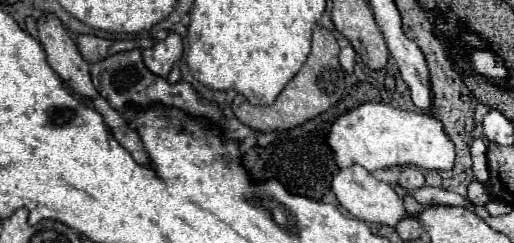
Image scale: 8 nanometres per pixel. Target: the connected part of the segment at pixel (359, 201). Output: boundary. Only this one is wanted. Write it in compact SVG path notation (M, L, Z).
M348 166L342 168L334 180L332 180L332 190L338 198L338 202L358 220L364 222L378 222L378 224L390 224L396 226L400 220L408 218L408 212L404 210L404 200L394 192L394 188L386 182L376 180L368 170L362 166Z

